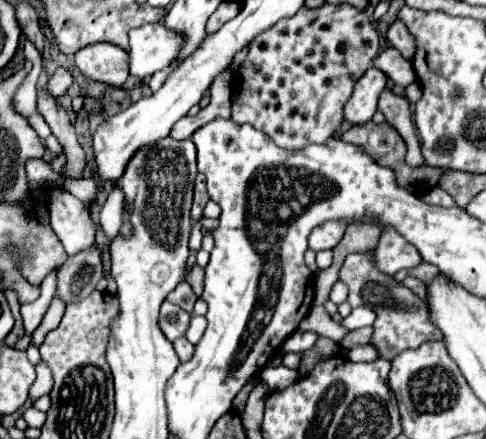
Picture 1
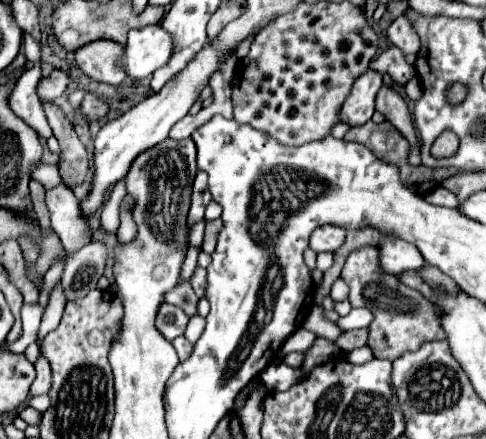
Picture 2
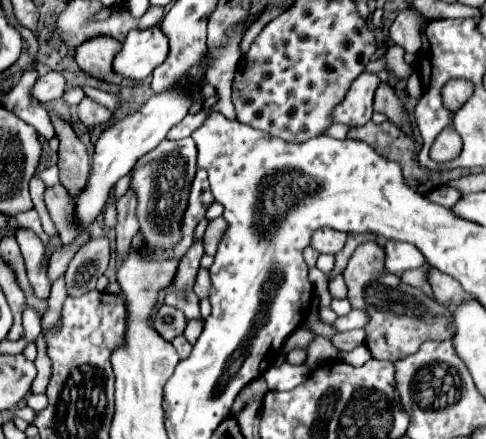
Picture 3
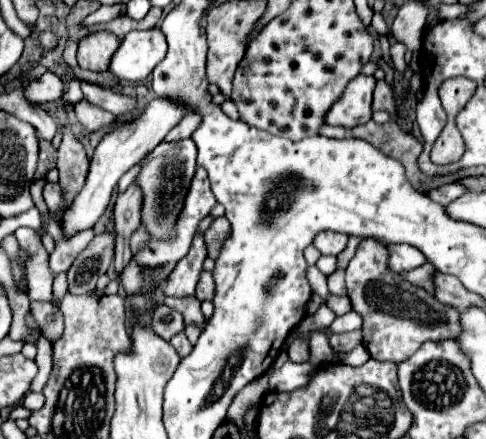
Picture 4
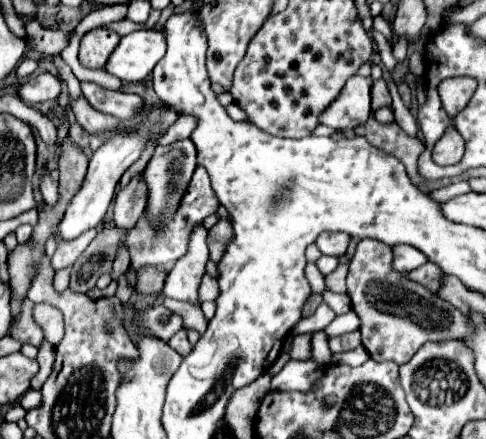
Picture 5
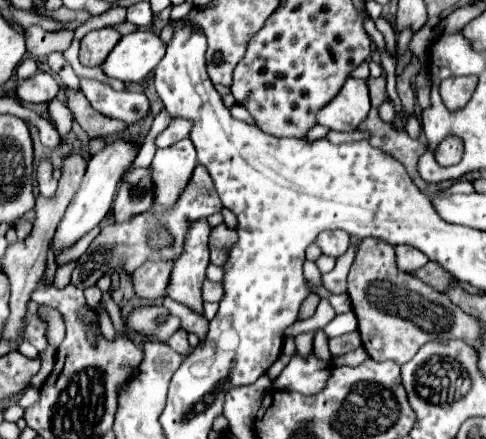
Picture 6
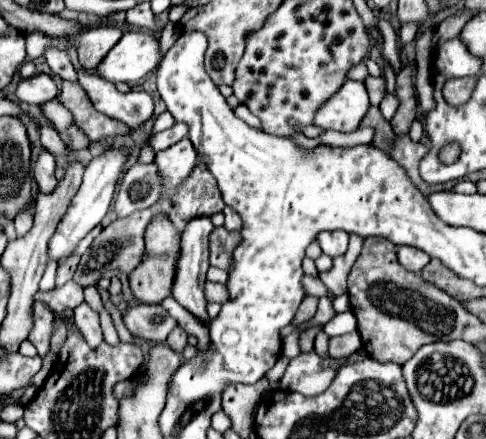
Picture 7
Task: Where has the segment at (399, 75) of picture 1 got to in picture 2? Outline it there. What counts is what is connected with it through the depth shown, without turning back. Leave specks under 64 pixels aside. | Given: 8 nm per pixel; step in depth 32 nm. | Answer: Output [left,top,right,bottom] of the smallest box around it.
[370,46,416,86]

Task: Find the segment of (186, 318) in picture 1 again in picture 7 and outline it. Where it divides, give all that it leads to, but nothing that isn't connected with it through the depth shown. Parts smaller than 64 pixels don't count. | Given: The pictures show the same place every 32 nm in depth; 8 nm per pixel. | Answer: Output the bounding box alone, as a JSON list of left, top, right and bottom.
[124,304,178,342]

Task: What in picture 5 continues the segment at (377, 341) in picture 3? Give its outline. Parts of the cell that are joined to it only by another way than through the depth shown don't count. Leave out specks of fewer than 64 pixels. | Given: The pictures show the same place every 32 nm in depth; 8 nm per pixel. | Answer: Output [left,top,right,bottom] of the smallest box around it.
[346,240,468,364]

